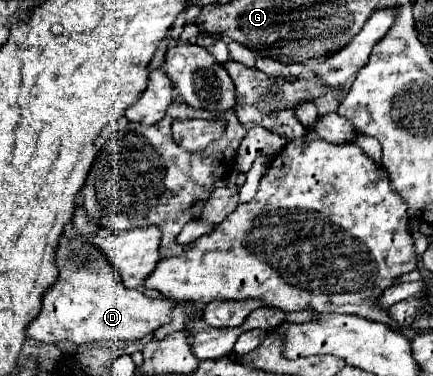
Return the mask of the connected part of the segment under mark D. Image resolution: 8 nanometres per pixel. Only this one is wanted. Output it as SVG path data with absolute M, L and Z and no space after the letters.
M74 237L74 239L60 239L60 279L58 283L46 291L42 309L38 317L28 325L28 337L42 341L42 343L58 343L58 341L72 341L76 345L84 343L108 343L108 341L134 341L142 339L148 333L154 333L158 327L170 323L174 301L168 297L148 299L140 289L126 289L118 269L110 263L110 259L90 243L88 237Z

